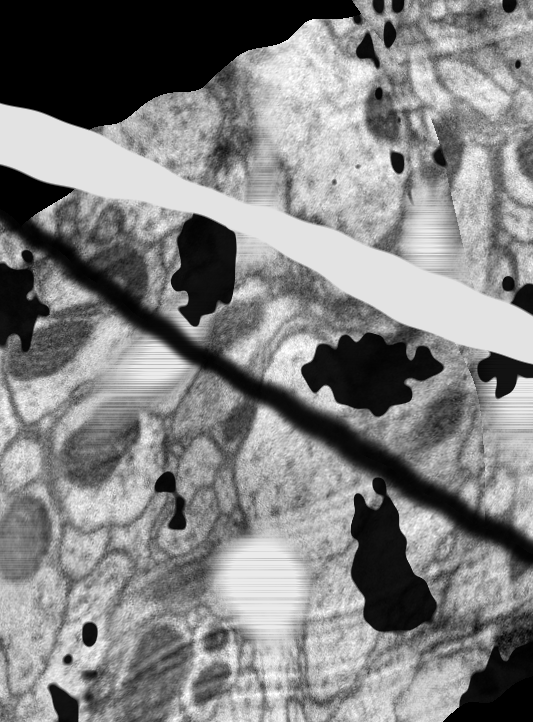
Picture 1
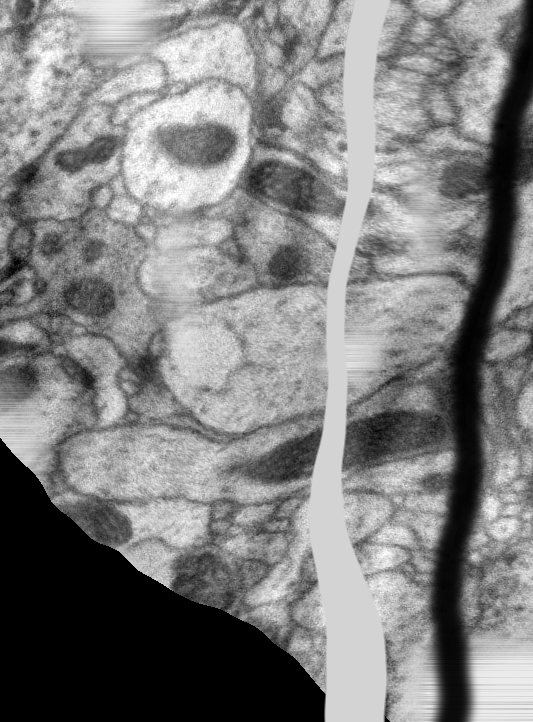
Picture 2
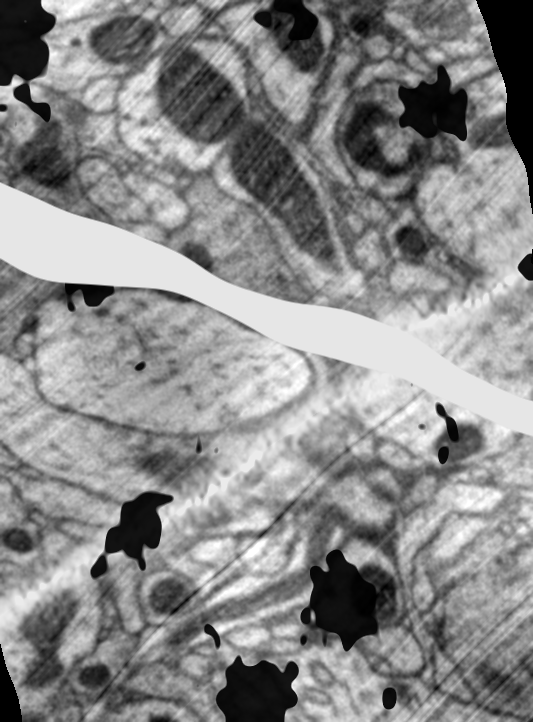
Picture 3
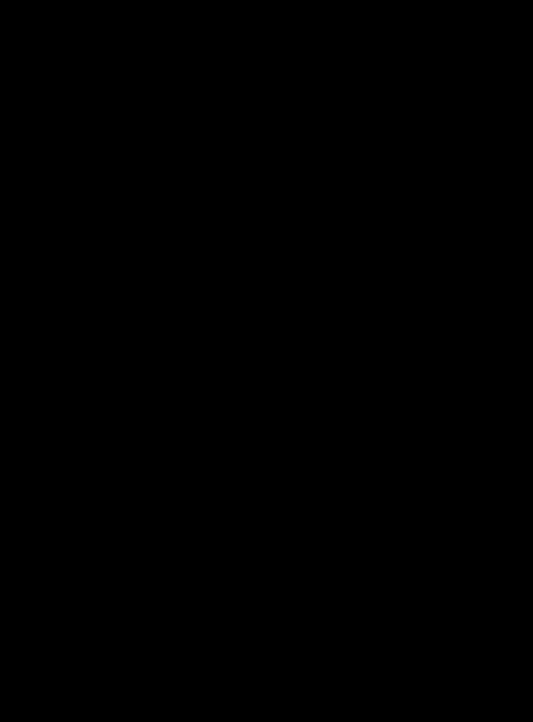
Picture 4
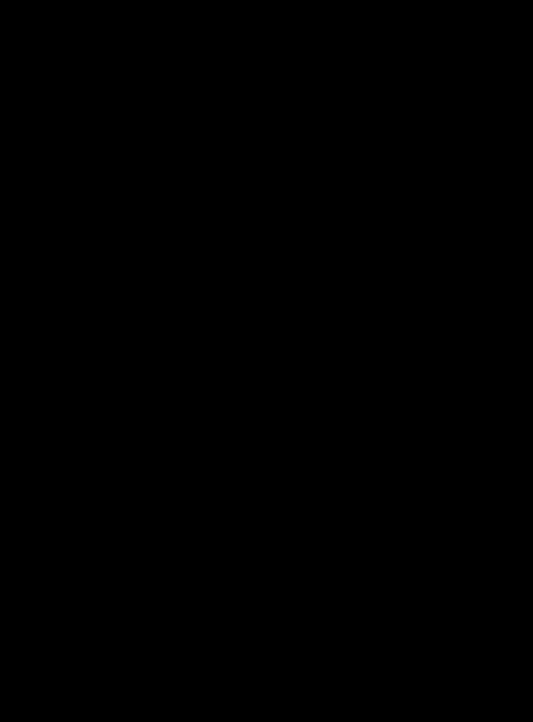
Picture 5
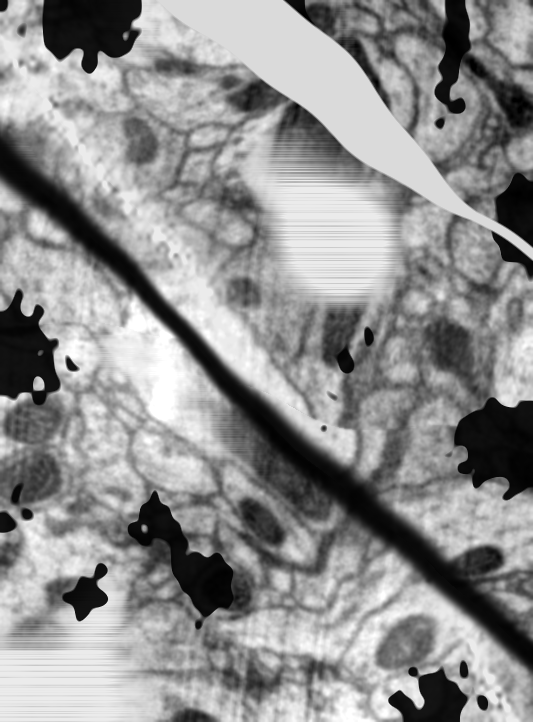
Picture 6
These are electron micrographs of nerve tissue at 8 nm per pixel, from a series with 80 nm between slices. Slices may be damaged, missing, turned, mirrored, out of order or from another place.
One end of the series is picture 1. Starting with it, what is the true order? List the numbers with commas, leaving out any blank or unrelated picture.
1, 3, 6, 2

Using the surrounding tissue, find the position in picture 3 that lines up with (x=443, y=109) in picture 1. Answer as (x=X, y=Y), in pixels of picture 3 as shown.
(x=427, y=510)

